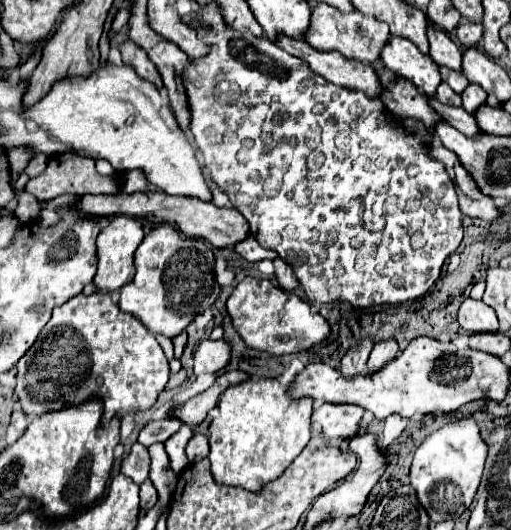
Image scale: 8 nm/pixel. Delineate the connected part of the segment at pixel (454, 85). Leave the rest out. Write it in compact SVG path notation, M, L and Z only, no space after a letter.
M441 67L439 71L441 71L443 81L445 81L455 93L461 93L461 91L469 85L467 77L465 77L463 73L459 73L459 71L453 71L453 69L447 69L447 67Z

